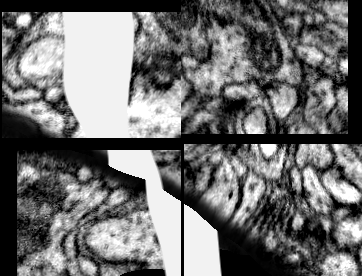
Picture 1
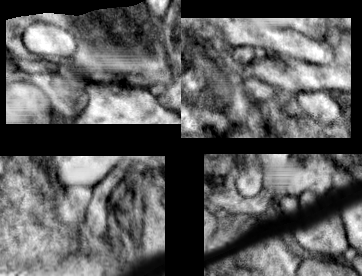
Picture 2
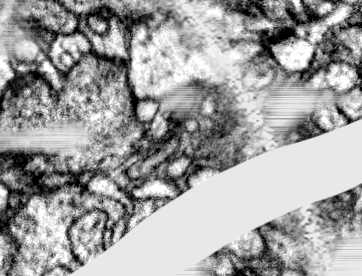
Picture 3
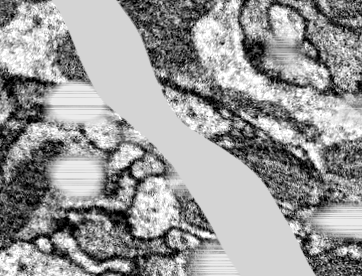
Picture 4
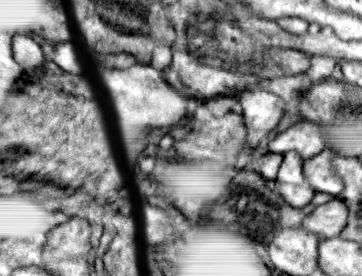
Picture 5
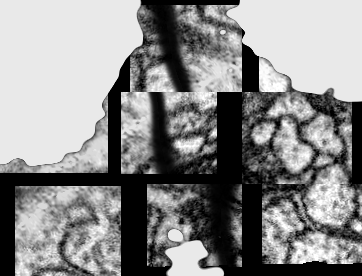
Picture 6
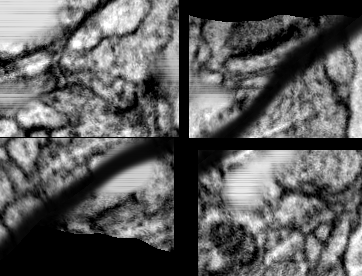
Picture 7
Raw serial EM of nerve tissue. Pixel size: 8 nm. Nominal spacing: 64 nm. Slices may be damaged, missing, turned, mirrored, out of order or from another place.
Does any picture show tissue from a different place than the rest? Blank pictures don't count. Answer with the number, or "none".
4

